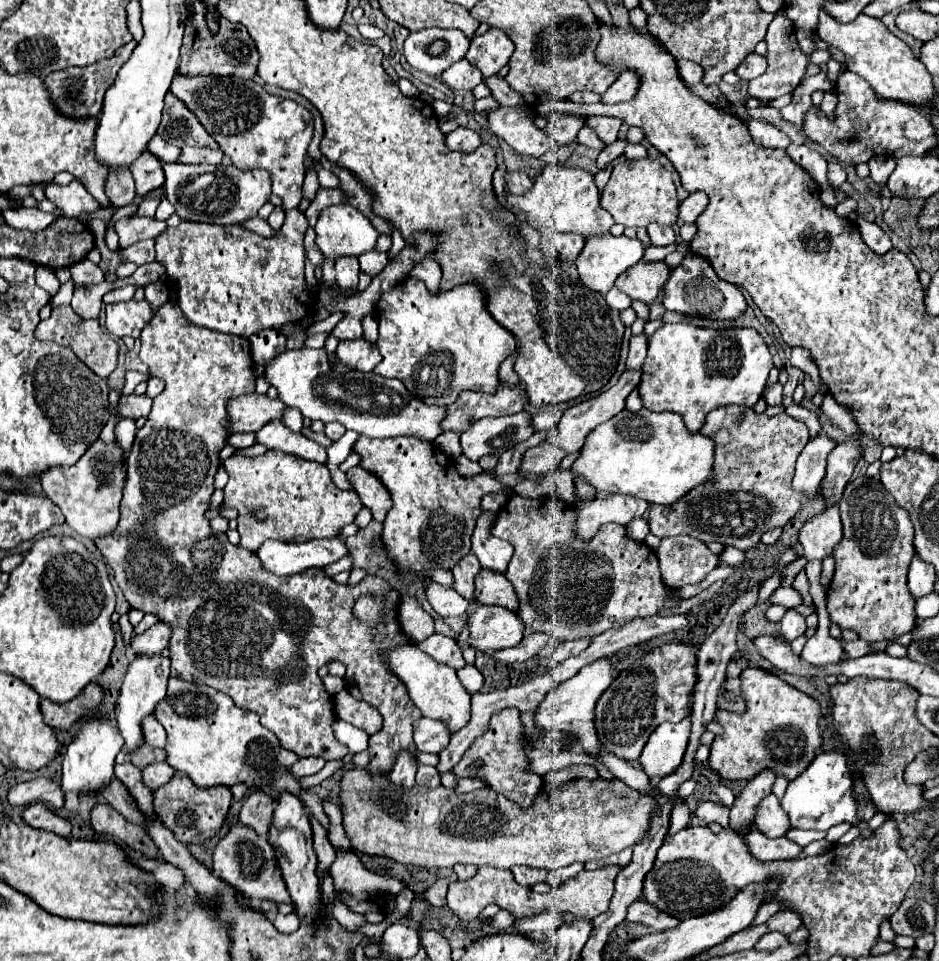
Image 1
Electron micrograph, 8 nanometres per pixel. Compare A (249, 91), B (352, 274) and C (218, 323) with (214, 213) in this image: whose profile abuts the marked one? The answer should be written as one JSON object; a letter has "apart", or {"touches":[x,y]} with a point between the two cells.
{"A":{"touches":[253,169]},"B":"apart","C":{"touches":[210,223]}}

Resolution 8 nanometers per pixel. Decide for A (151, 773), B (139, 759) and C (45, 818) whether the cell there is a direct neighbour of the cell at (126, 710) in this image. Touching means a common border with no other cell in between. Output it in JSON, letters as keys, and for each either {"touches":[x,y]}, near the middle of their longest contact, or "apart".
{"A":"apart","B":{"touches":[136,748]},"C":"apart"}

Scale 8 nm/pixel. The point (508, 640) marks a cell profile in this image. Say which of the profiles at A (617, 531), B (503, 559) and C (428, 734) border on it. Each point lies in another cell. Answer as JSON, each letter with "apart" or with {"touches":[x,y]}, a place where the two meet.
{"A":{"touches":[520,618]},"B":"apart","C":"apart"}

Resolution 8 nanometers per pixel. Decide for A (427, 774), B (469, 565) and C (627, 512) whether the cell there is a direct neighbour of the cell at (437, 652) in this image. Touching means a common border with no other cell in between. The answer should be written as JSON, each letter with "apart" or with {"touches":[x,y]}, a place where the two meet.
{"A":"apart","B":"apart","C":"apart"}

